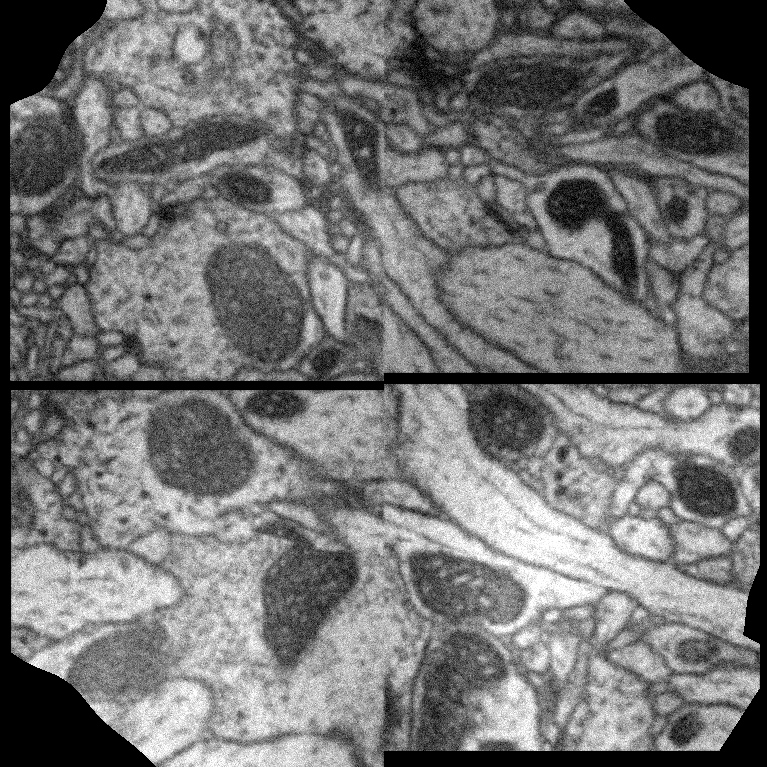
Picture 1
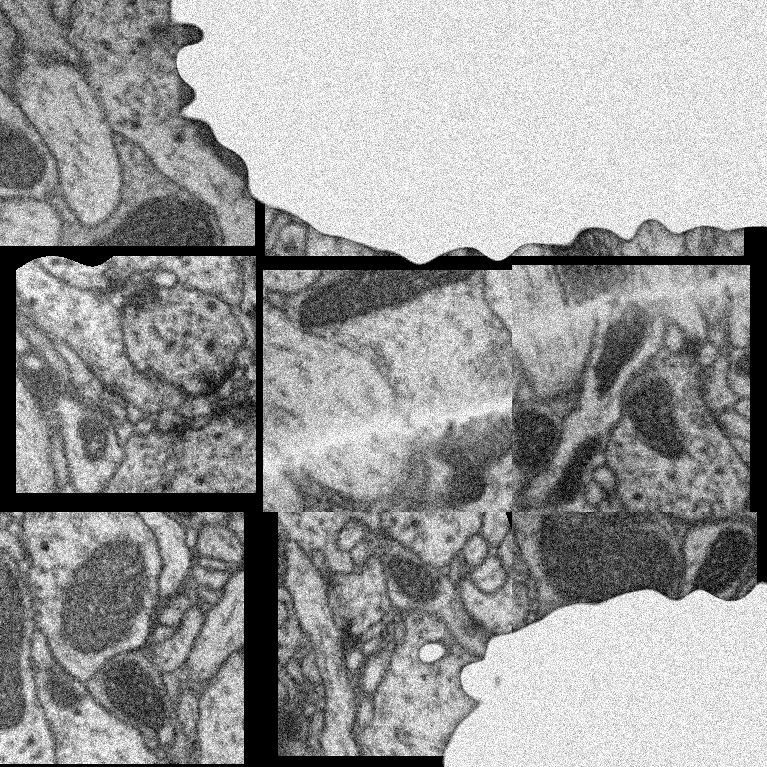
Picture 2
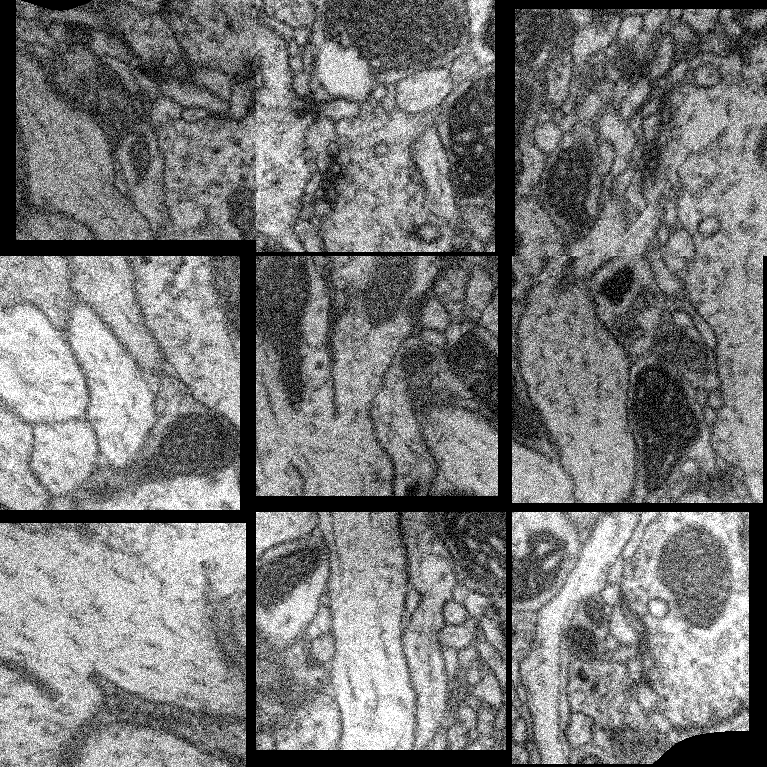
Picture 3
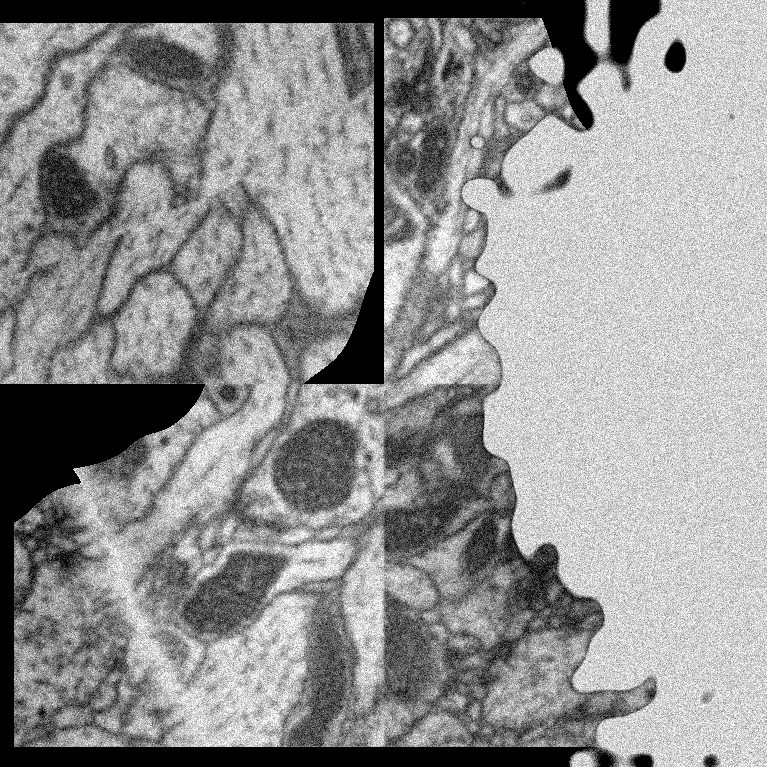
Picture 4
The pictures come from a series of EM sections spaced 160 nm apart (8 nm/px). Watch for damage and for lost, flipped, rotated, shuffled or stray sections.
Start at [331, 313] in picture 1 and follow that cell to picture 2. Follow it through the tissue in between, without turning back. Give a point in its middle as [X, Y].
[179, 562]

